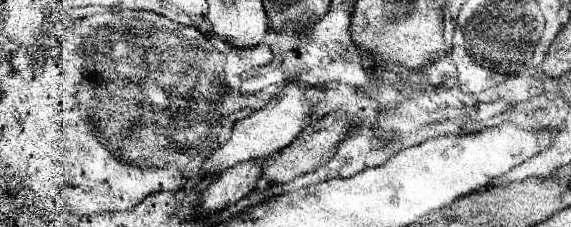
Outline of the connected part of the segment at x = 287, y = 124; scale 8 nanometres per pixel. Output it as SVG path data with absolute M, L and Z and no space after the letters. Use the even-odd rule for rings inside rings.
M298 80L286 82L280 88L280 92L264 108L256 110L248 118L242 118L234 124L232 138L222 148L214 150L214 154L204 164L204 172L206 174L222 172L234 164L240 164L240 162L246 162L252 158L264 158L264 156L270 156L270 154L286 148L300 134L304 124L310 124L312 108L314 108L312 100L306 100L306 86L298 84Z

